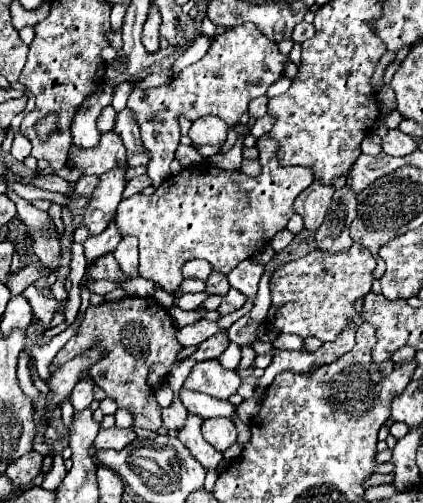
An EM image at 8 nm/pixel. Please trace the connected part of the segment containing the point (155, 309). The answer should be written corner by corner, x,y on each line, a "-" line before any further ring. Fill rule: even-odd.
125,297
113,303
89,305
79,331
55,355
53,365
61,367
73,357
83,355
93,345
101,345
105,351
103,359
89,369
93,381
107,393
107,397
117,401
121,409
131,411
131,427
157,431
163,425
163,419
155,391
161,387
161,381
167,381
169,373
181,363
179,353
183,349
183,345
177,341
177,327
169,311
155,299
143,297

